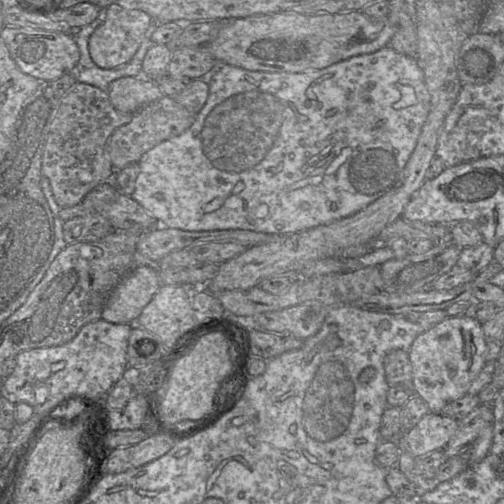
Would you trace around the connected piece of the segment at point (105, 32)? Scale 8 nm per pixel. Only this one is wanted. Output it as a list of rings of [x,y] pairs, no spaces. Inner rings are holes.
[[[114,3],[103,10],[103,23],[89,39],[89,53],[93,62],[103,69],[113,69],[128,63],[137,52],[143,38],[149,34],[154,24],[146,12],[133,8],[123,9]]]

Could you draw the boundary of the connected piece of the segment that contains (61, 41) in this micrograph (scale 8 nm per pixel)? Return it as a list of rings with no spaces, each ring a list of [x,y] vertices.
[[[4,26],[1,36],[20,70],[38,80],[51,81],[73,73],[80,59],[80,50],[71,34]]]

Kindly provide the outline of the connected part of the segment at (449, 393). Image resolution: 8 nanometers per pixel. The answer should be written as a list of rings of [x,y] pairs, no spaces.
[[[473,315],[447,317],[419,334],[409,350],[414,393],[427,403],[431,413],[441,414],[448,403],[467,394],[469,386],[486,364],[485,353],[481,322]]]

